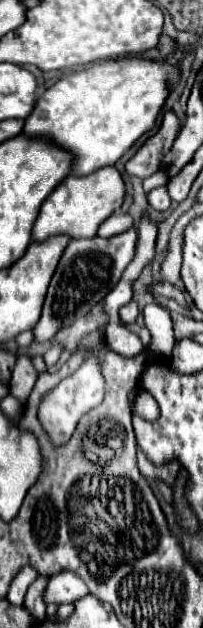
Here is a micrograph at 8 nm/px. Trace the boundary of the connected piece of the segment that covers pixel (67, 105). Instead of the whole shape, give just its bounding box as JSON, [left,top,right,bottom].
[24,55,180,175]

